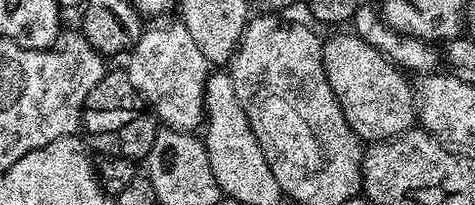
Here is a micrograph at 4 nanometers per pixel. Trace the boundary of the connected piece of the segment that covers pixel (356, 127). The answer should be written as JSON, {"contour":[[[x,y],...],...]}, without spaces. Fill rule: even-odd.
{"contour":[[[338,31],[335,37],[326,37],[322,43],[322,62],[324,75],[332,87],[338,100],[340,111],[352,127],[352,131],[363,142],[387,141],[390,137],[399,137],[416,125],[416,89],[413,84],[406,82],[407,74],[401,68],[389,61],[383,53],[376,51],[364,39],[354,36],[350,31]]]}

